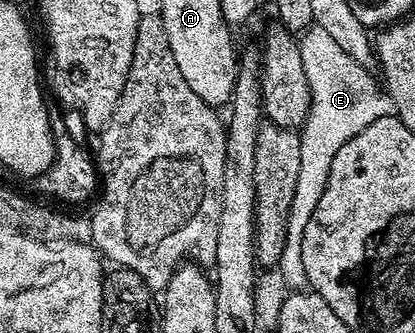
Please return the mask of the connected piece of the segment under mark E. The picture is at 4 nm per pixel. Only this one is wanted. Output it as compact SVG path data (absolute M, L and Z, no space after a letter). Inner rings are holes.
M317 27L307 29L301 34L298 46L300 59L304 59L304 71L308 75L310 114L300 129L300 179L296 179L296 195L288 215L284 251L276 266L289 283L306 281L304 259L300 256L300 239L304 239L304 227L308 227L308 219L312 219L312 211L316 211L320 195L324 195L324 183L328 183L328 171L332 159L336 159L336 151L340 151L340 147L344 147L352 135L360 135L368 123L376 123L376 119L395 112L390 94L377 80L374 82L370 78L371 70L356 63L356 59L348 55L327 31Z

